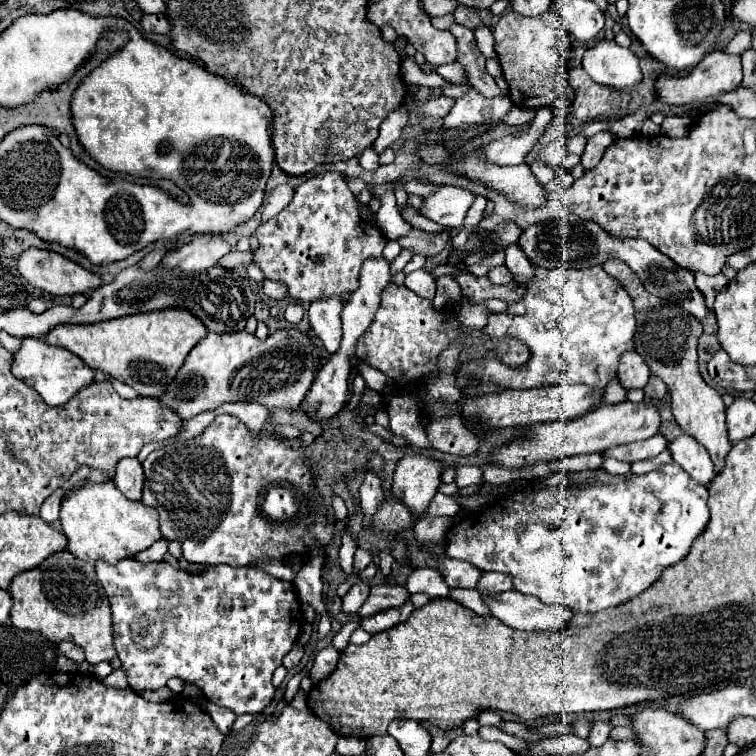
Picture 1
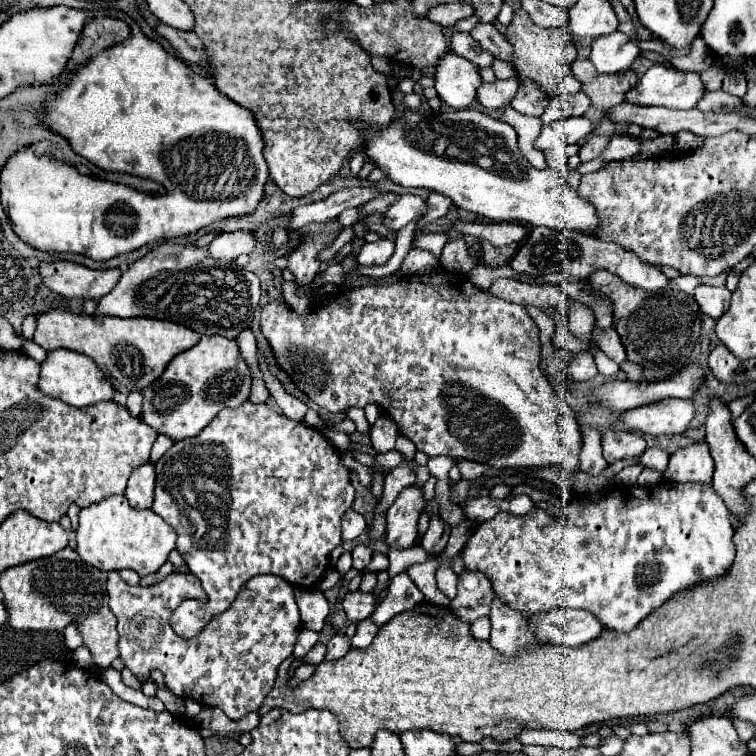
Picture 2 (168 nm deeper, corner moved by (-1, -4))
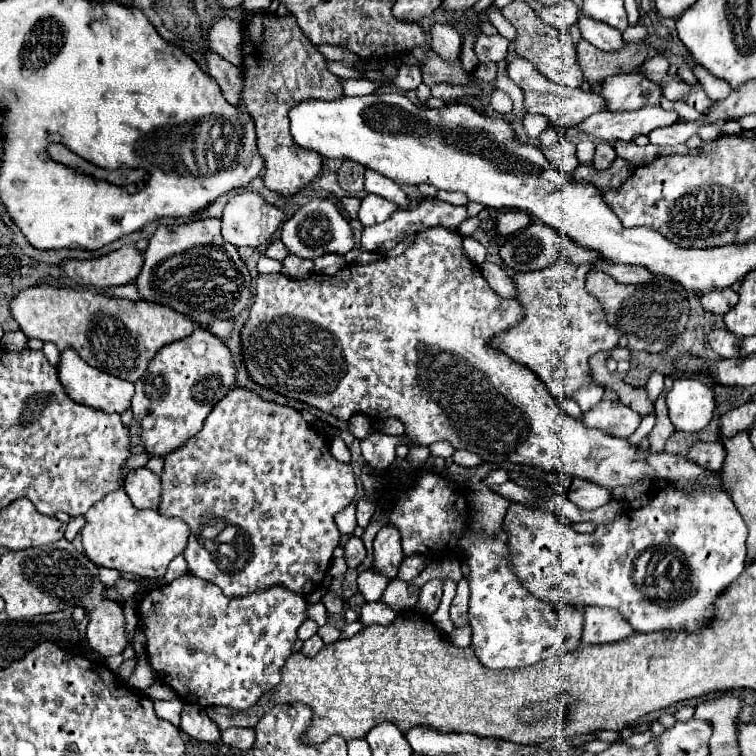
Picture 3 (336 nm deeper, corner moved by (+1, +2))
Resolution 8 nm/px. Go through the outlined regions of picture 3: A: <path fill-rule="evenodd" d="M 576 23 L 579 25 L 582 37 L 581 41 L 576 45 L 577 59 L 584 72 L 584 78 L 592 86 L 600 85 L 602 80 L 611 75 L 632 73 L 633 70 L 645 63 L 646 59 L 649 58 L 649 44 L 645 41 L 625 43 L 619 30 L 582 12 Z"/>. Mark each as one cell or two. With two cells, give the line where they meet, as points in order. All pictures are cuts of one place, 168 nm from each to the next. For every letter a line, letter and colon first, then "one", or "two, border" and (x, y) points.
A: two, border (582, 39), (590, 41), (600, 49), (611, 51), (616, 51), (626, 43)

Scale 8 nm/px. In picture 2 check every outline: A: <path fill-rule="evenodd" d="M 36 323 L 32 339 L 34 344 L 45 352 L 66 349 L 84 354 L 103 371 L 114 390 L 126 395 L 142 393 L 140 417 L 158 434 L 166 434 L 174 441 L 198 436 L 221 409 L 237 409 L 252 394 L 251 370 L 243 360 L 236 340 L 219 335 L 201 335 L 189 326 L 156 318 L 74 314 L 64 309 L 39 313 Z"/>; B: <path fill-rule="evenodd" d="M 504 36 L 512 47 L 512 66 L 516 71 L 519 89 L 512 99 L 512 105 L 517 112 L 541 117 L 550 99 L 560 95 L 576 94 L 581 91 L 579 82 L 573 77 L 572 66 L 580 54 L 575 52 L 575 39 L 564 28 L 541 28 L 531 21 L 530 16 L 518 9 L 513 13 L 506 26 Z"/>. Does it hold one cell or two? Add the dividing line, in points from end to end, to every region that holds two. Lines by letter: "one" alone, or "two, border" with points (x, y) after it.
A: two, border (202, 335), (194, 344), (179, 353), (166, 366), (164, 371), (141, 392)
B: two, border (517, 77), (529, 79), (550, 98)

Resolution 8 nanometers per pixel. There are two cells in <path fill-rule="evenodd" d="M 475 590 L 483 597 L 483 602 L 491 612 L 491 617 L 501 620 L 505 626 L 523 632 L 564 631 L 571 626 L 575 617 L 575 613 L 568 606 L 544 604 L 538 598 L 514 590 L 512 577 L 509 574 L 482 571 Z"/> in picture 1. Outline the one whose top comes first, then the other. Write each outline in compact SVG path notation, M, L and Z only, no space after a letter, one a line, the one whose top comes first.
M482 571L475 590L481 597L495 597L501 592L513 590L512 577L500 572Z
M514 589L495 597L483 597L483 602L488 606L491 617L523 632L564 631L575 617L568 606L544 604L538 598Z

